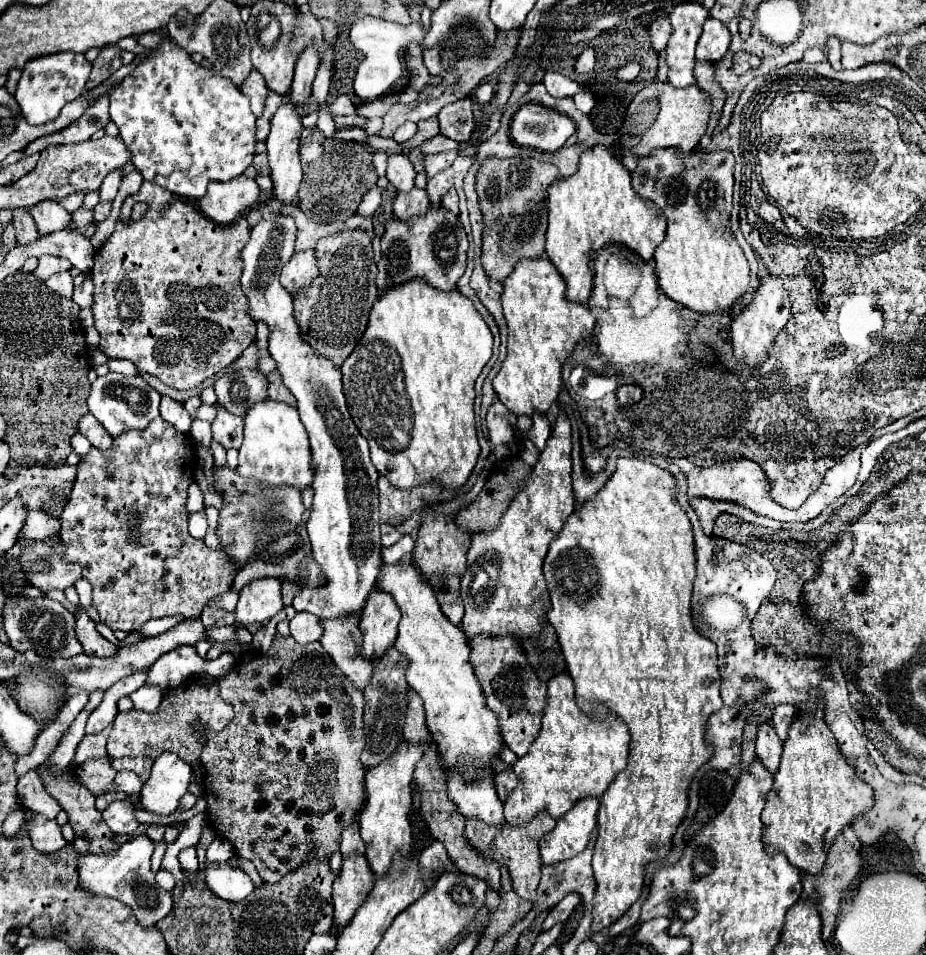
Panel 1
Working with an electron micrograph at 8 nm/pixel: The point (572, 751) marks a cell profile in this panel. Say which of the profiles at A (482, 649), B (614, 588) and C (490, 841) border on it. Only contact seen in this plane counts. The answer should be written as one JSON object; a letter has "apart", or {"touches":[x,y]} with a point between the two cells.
{"A":{"touches":[540,722]},"B":{"touches":[628,749]},"C":{"touches":[533,818]}}

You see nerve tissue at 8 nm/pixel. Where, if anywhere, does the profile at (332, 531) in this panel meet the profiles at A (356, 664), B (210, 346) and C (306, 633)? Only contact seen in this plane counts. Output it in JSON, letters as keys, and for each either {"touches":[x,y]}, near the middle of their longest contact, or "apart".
{"A":{"touches":[339,616]},"B":{"touches":[240,278]},"C":{"touches":[310,612]}}

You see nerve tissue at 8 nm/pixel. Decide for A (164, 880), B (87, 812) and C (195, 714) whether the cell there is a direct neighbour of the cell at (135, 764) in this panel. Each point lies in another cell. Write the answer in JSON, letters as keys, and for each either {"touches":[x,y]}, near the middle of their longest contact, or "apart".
{"A":"apart","B":"apart","C":{"touches":[133,756]}}

